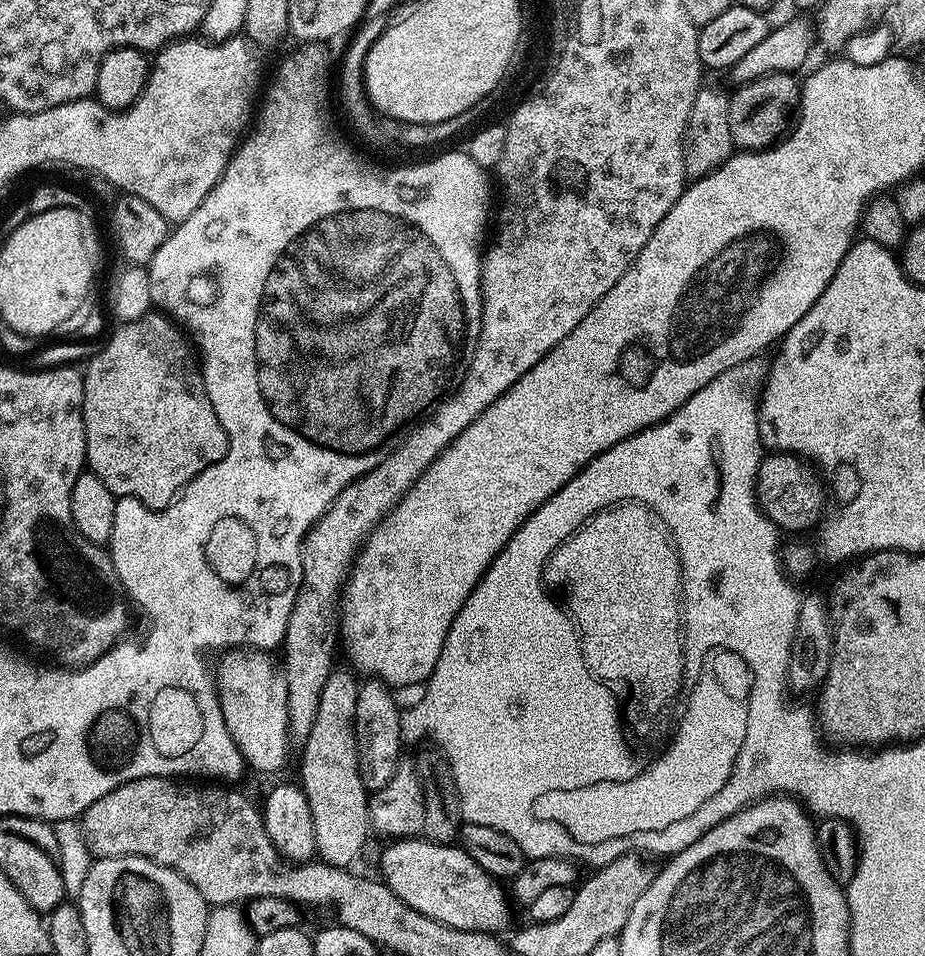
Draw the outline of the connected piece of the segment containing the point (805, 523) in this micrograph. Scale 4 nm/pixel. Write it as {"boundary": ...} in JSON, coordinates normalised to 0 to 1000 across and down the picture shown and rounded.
{"boundary":[[[835,471],[823,480],[819,487],[817,527],[844,558],[869,556],[882,547],[883,551],[892,539],[893,506],[888,495],[870,478],[862,477],[858,473]]]}

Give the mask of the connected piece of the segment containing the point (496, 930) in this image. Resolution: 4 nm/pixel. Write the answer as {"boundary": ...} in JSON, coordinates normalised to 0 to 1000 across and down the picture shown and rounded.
{"boundary":[[[428,877],[416,883],[419,884],[411,891],[410,915],[416,927],[426,931],[439,948],[452,952],[452,956],[461,956],[461,960],[469,960],[469,964],[495,973],[533,977],[541,977],[552,964],[555,947],[546,926],[525,914],[525,910],[521,910],[521,906],[492,882],[471,883],[457,877]]]}

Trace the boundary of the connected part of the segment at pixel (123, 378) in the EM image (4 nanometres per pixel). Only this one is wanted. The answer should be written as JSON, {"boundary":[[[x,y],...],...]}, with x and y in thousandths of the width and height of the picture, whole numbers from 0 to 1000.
{"boundary":[[[161,328],[149,333],[139,339],[130,339],[126,347],[117,356],[114,364],[109,363],[90,386],[91,391],[91,449],[93,450],[93,485],[102,497],[115,504],[117,512],[126,521],[139,519],[157,527],[159,531],[170,533],[181,531],[187,523],[194,520],[200,508],[218,492],[231,487],[246,473],[246,455],[236,437],[231,433],[229,412],[226,403],[221,401],[221,391],[214,380],[213,369],[205,359],[204,353],[181,329]]]}

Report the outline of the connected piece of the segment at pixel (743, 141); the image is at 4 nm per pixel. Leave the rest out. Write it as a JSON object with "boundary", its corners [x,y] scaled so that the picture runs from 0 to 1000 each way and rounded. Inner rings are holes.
{"boundary":[[[838,75],[831,79],[825,79],[813,84],[810,88],[799,89],[790,97],[787,107],[789,119],[789,144],[797,156],[805,159],[821,159],[823,155],[832,155],[840,146],[844,145],[853,137],[854,127],[862,116],[865,107],[865,88],[862,81],[854,75]]]}

